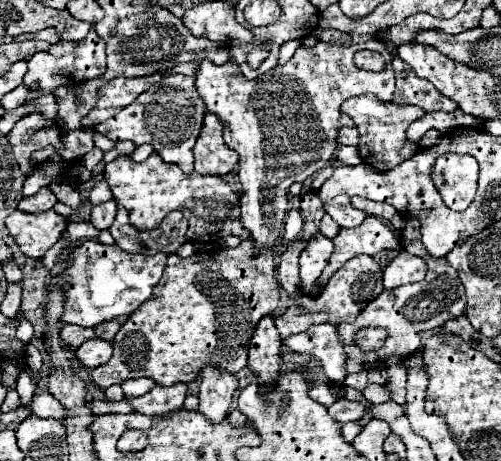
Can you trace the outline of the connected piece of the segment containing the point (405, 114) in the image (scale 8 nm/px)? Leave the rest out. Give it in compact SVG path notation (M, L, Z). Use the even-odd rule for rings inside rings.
M361 95L361 97L353 97L347 99L341 105L341 111L345 115L349 115L355 123L355 127L359 129L359 155L363 159L363 163L371 165L377 171L389 171L395 165L403 163L405 159L413 157L417 153L417 145L411 143L407 139L407 127L409 123L413 123L415 119L423 117L425 111L421 107L401 107L395 103L383 103L373 95Z

